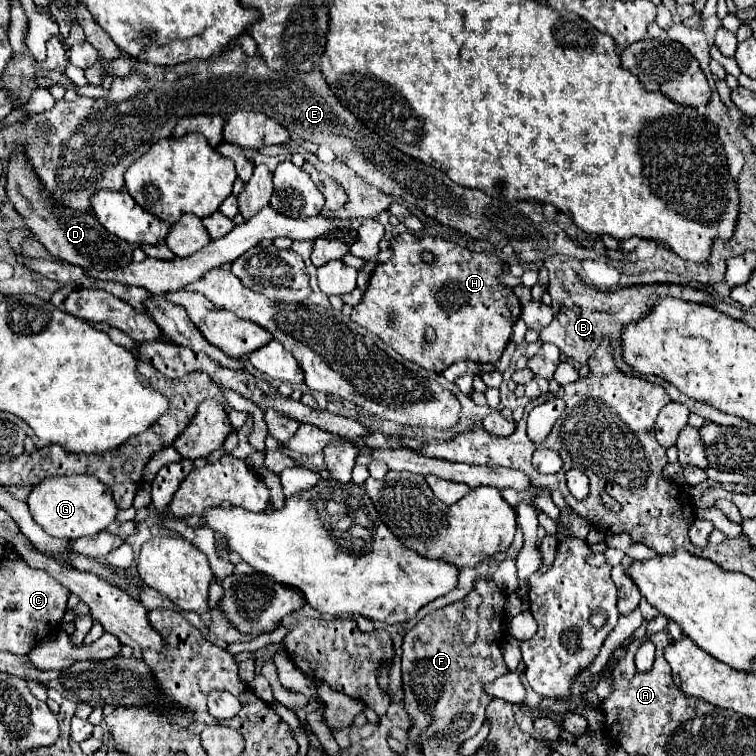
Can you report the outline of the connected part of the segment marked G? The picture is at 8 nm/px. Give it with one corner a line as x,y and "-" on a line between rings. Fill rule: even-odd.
56,476
48,478
36,486
28,496
28,508
36,524
40,524
50,536
76,540
82,536
94,536
106,530
114,522
118,506
112,492
96,476

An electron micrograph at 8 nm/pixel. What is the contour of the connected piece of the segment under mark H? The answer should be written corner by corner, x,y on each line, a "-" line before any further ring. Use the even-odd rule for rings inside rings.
410,232
398,234
390,248
394,256
374,268
362,302
352,308
352,320
426,370
444,372
458,360
498,362
520,316
518,298
496,280
504,262
496,254
470,252
454,242
-
424,250
436,254
434,266
426,266
420,260
-
426,326
434,328
434,342
424,340

